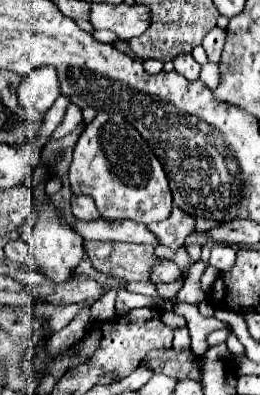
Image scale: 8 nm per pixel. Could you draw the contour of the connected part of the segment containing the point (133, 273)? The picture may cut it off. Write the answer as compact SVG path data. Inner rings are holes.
M84 241L90 261L96 271L126 281L150 281L152 263L160 257L154 255L154 247L116 243L116 241Z

